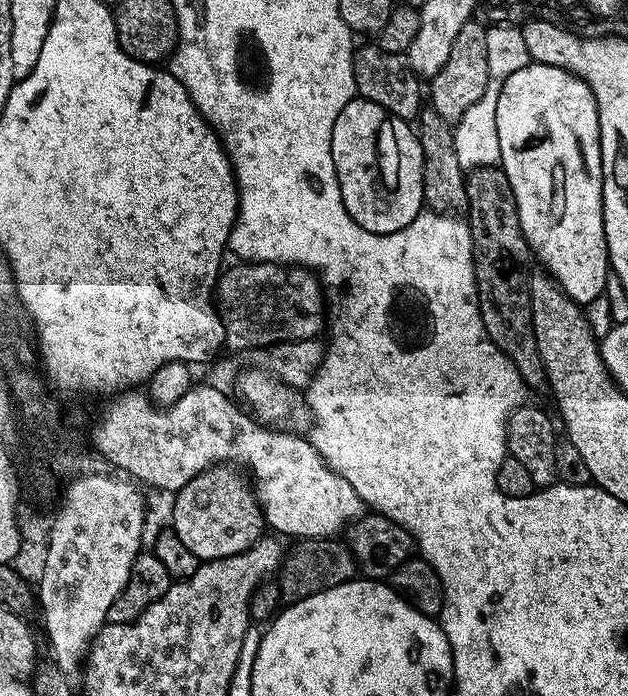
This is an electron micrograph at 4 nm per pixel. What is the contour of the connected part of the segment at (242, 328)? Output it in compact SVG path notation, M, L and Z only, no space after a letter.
M236 262L233 268L225 267L221 271L219 280L214 285L214 303L220 313L220 321L224 327L224 343L232 348L260 348L267 349L269 346L278 343L286 343L294 340L317 339L326 328L326 292L320 283L319 276L311 268L301 268L299 266L289 266L286 264L258 264L255 262Z

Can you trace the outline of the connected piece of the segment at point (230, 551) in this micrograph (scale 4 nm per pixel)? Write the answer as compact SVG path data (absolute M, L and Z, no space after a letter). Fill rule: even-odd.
M213 466L202 474L190 478L186 486L182 486L179 492L175 493L172 504L172 524L171 531L182 538L182 542L189 550L194 550L194 554L202 562L209 560L221 560L227 556L238 554L246 550L253 542L265 535L266 525L264 522L264 510L258 499L257 493L239 476L236 472L231 472L228 466Z

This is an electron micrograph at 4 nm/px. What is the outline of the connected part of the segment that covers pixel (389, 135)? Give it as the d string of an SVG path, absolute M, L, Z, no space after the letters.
M353 98L334 122L332 153L342 202L358 226L389 236L410 226L425 207L424 155L409 121L391 116L374 102Z

